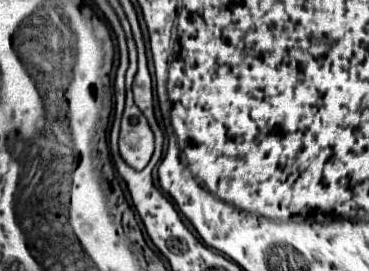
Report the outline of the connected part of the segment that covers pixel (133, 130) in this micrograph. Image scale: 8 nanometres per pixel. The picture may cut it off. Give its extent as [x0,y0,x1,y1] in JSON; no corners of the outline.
[120,102,154,170]

